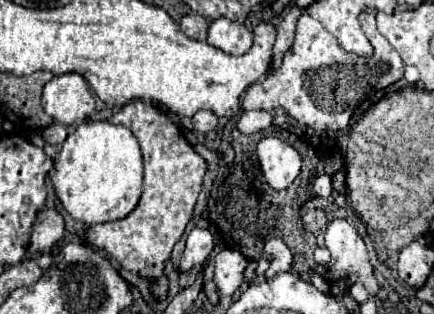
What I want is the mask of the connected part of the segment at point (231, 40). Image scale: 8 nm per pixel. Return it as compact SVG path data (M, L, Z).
M218 17L208 27L208 39L210 45L222 49L230 55L242 55L252 47L252 33L236 21L230 21L226 17Z

